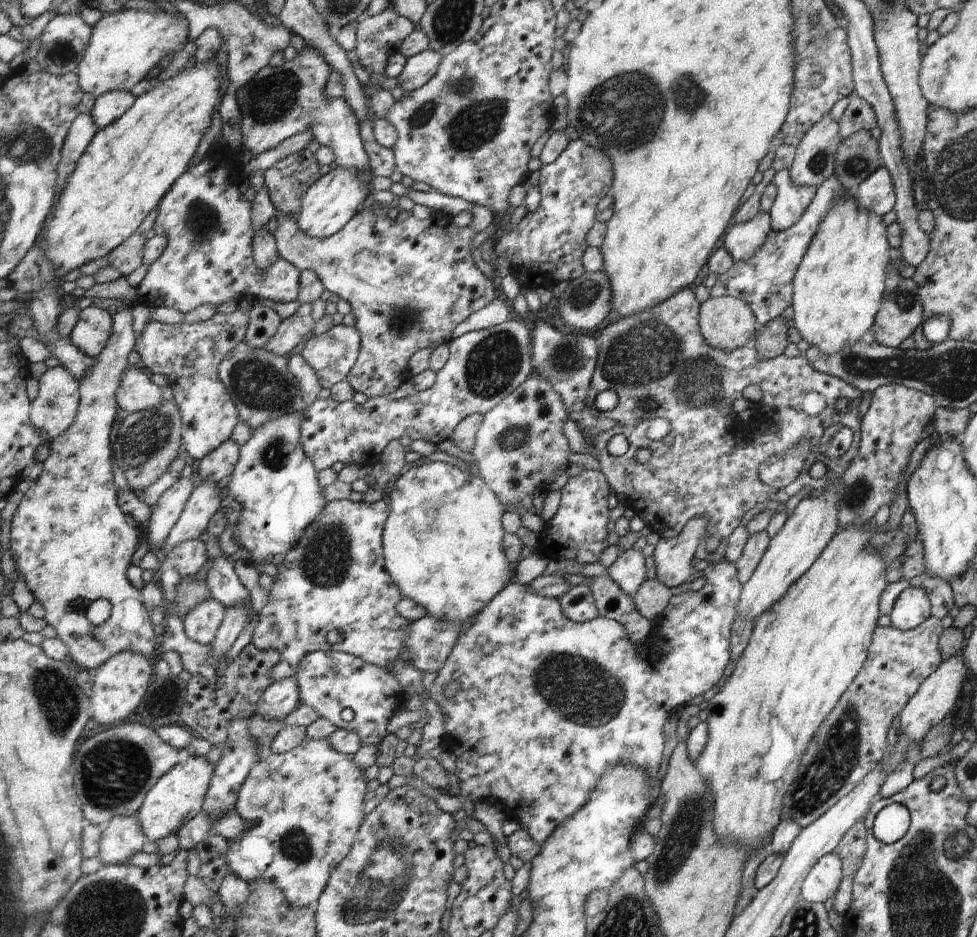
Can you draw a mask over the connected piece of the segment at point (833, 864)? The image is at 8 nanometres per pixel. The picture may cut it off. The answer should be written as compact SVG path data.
M827 854L805 876L801 884L801 900L807 904L825 904L829 898L835 898L839 882L843 878L841 862L835 854Z

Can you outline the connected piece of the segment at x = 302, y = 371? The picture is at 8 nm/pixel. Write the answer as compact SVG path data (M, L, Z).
M291 356L289 370L301 384L301 394L307 404L305 410L279 416L255 428L253 438L241 446L241 462L225 488L225 494L243 506L235 534L237 544L251 552L247 564L253 568L263 564L279 568L279 564L285 564L289 552L301 542L301 536L305 536L305 532L325 514L325 508L329 508L325 488L319 484L319 470L301 444L301 424L305 422L305 412L317 404L317 396L323 390L321 378L303 356Z

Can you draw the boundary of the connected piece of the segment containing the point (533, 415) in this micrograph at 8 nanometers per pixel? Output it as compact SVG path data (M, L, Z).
M535 374L517 392L507 396L493 412L485 414L481 432L477 432L477 448L473 450L479 476L497 494L505 510L515 510L523 500L531 498L535 490L547 492L547 480L569 464L569 442L563 426L571 420L569 406L549 380Z

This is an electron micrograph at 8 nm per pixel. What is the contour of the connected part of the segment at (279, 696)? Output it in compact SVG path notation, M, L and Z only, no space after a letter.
M285 678L281 682L275 682L269 692L261 698L261 704L257 704L255 716L263 716L267 720L277 718L285 720L293 710L301 706L301 690L297 678Z

